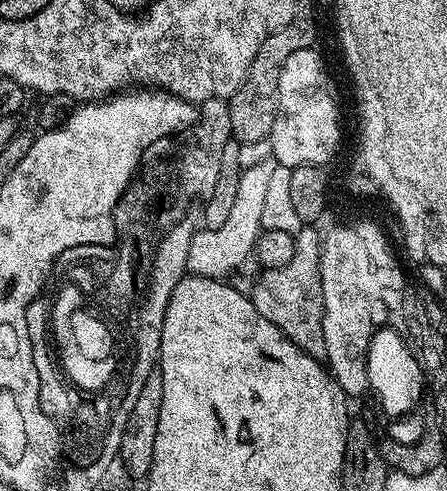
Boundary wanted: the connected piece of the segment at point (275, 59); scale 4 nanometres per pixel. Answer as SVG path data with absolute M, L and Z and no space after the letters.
M292 18L282 29L269 33L267 39L255 51L255 59L251 59L251 67L247 71L247 79L233 96L228 98L231 111L232 140L245 145L257 145L273 132L273 124L277 118L277 96L279 95L279 75L283 75L283 63L291 59L295 51L303 48L303 43L313 43L317 37L318 22L311 18Z

